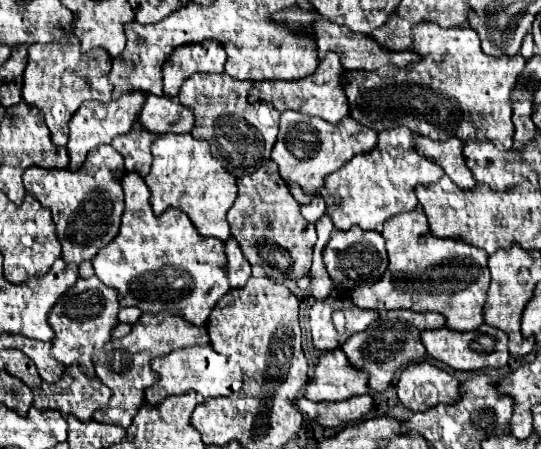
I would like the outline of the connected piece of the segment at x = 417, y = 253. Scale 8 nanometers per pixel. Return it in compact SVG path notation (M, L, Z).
M422 210L388 218L384 222L382 236L386 238L390 264L378 282L350 292L356 306L372 310L410 308L416 312L440 312L446 316L446 326L458 332L476 330L484 324L484 302L490 286L490 272L488 254L482 248L456 238L432 236Z

